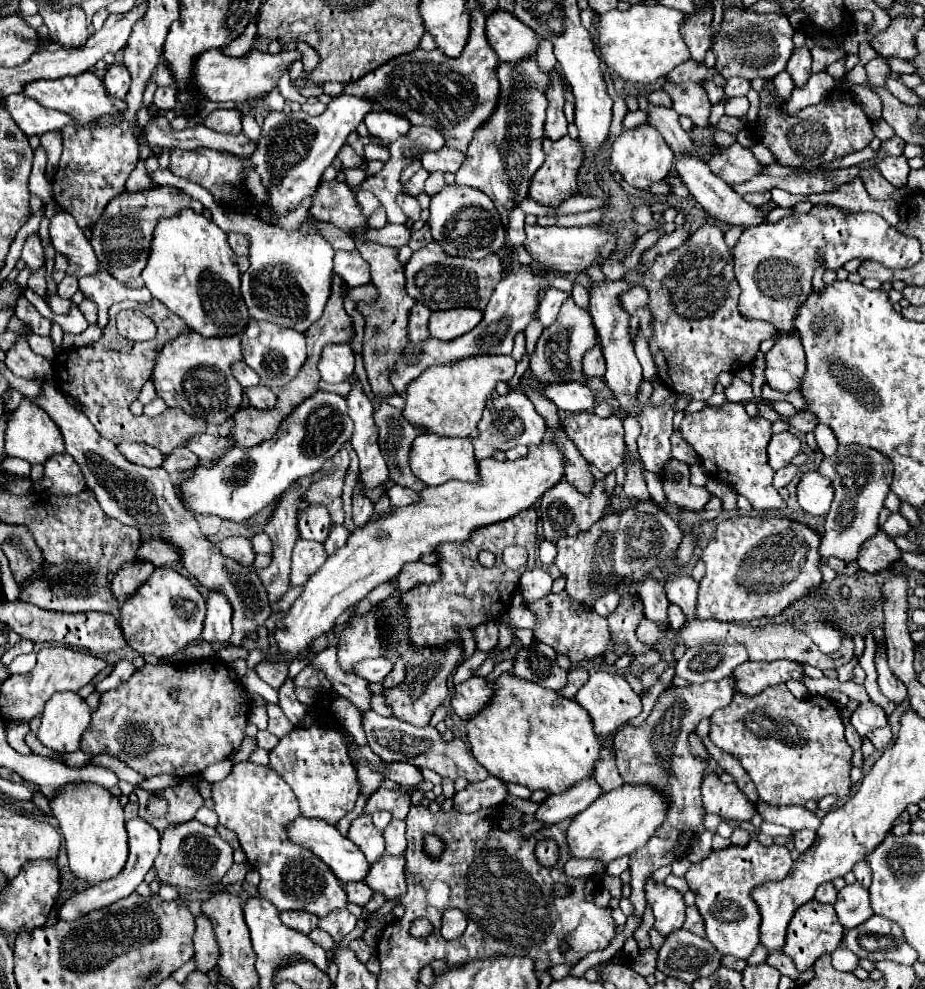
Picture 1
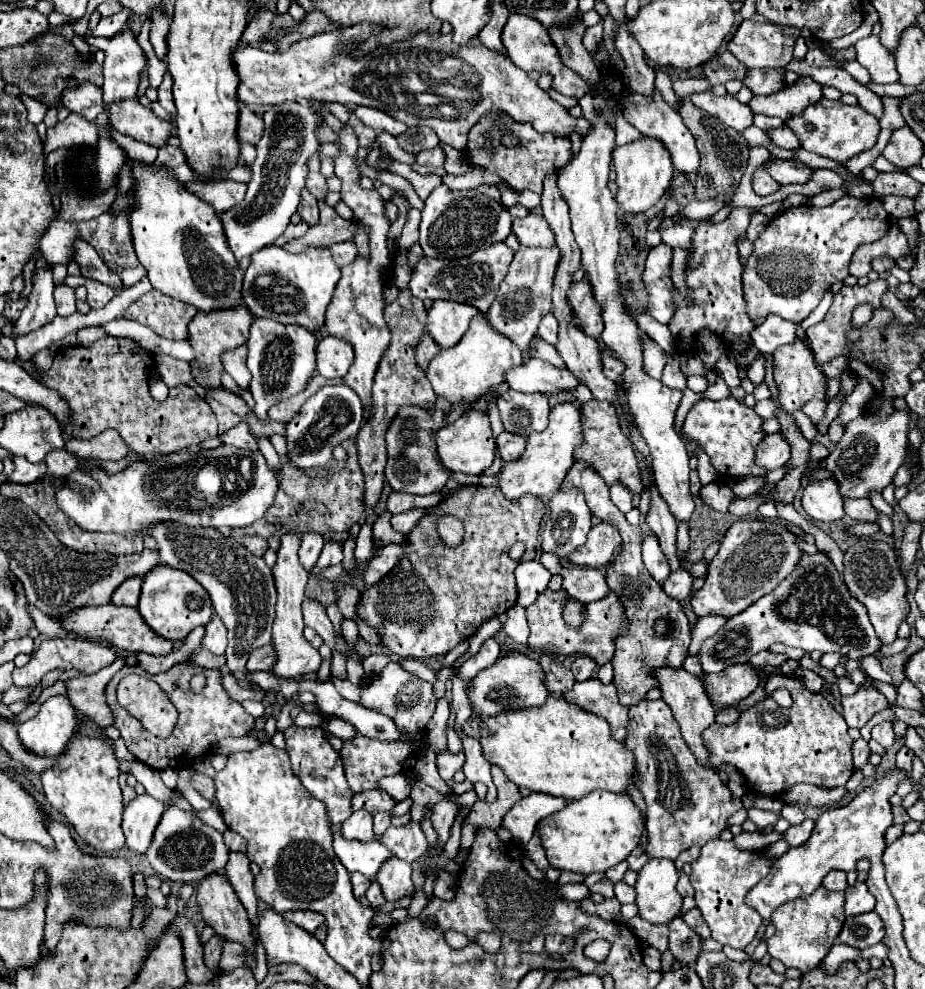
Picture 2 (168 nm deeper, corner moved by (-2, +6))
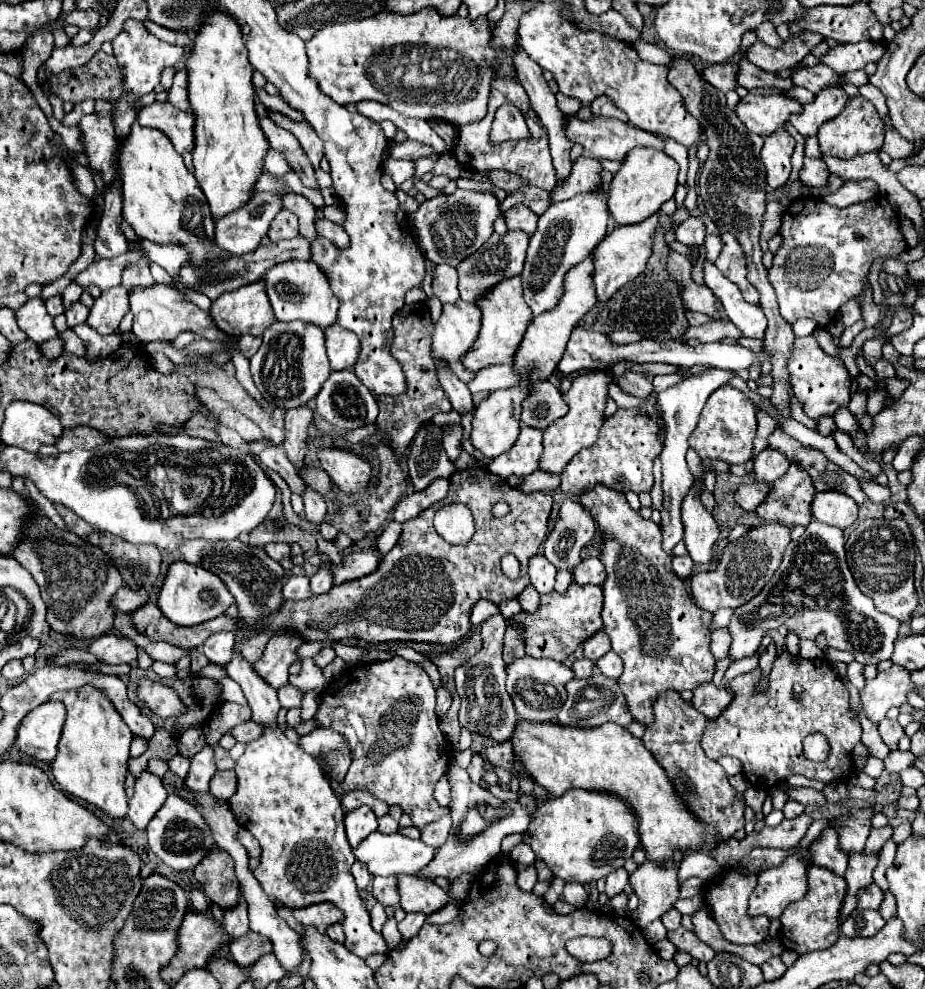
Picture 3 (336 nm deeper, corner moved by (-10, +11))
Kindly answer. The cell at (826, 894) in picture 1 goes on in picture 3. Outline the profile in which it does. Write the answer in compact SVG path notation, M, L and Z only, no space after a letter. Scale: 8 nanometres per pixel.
M829 829L817 839L817 843L813 843L811 857L817 867L825 867L839 877L845 875L845 867L849 865L849 855L837 847L837 833Z

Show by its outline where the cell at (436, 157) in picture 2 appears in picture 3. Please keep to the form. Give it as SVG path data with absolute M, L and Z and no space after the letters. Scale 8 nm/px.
M407 139L407 141L399 143L399 145L393 145L391 157L393 159L411 159L411 161L417 161L421 157L433 157L433 149L425 147L423 143Z

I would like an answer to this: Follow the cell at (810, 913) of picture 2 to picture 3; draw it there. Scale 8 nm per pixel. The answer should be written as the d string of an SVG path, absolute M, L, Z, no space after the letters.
M809 867L809 891L807 895L791 903L783 913L781 913L781 925L783 925L783 945L787 949L797 951L799 955L809 953L809 951L819 951L819 949L829 949L841 935L841 907L843 899L847 895L845 879L833 875L829 869L823 867Z

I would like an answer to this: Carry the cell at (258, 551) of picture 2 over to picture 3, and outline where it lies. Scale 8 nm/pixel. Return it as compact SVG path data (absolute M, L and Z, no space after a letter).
M267 543L265 547L263 547L275 561L281 561L281 559L285 559L285 557L289 557L289 545L287 543Z

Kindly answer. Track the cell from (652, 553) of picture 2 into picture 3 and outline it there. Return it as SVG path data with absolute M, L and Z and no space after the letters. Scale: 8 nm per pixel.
M711 369L699 377L691 377L681 381L679 385L659 393L659 407L663 413L663 421L667 427L667 439L665 439L665 447L661 451L661 463L663 463L663 507L661 507L661 545L663 551L667 555L673 557L673 547L683 539L683 523L681 523L681 499L685 497L685 493L689 491L689 487L693 485L693 475L689 473L687 461L685 461L685 453L689 449L689 435L693 433L699 413L705 407L705 401L709 399L709 395L719 389L721 385L725 385L729 379L733 377L731 371L723 371L723 369Z

